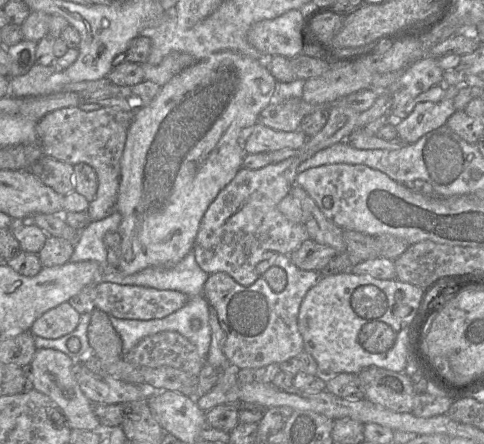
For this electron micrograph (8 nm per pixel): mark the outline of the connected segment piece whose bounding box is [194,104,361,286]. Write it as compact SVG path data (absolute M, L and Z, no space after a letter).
M331 104L324 128L308 138L295 156L257 170L241 168L204 214L194 243L198 265L208 274L227 272L239 284L250 286L258 277L256 266L259 262L271 253L290 255L309 239L305 225L287 219L279 211L278 204L296 184L298 167L317 152L345 141L358 127L360 114L349 106Z

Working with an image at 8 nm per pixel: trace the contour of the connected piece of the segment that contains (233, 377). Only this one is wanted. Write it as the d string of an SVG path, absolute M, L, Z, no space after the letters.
M210 306L211 344L206 358L218 372L219 379L216 385L205 395L196 399L201 410L208 412L221 404L239 404L240 382L238 370L224 354L224 331L222 330L215 310Z

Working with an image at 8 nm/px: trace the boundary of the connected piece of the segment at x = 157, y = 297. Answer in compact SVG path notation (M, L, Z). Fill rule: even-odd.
M109 281L97 283L97 296L95 306L106 312L109 316L121 319L150 320L160 319L182 308L189 297L178 290L160 290L137 285L122 285Z

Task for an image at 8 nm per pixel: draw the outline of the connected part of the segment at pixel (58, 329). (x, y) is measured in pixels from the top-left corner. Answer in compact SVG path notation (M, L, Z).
M67 301L39 316L32 324L30 331L33 336L49 339L59 338L76 329L80 315Z

